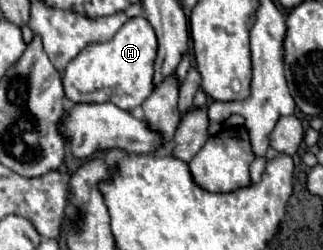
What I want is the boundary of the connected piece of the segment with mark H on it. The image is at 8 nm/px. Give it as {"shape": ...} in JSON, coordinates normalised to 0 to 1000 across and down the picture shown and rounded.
{"shape":[[[452,68],[396,76],[341,164],[279,172],[204,268],[192,332],[198,372],[229,412],[322,412],[341,404],[390,444],[446,412],[471,372],[477,236],[483,236],[483,132]]]}

